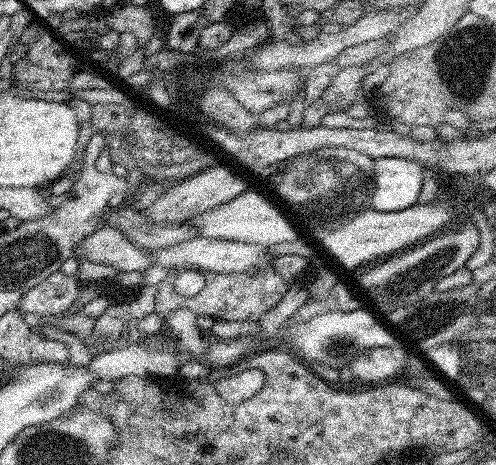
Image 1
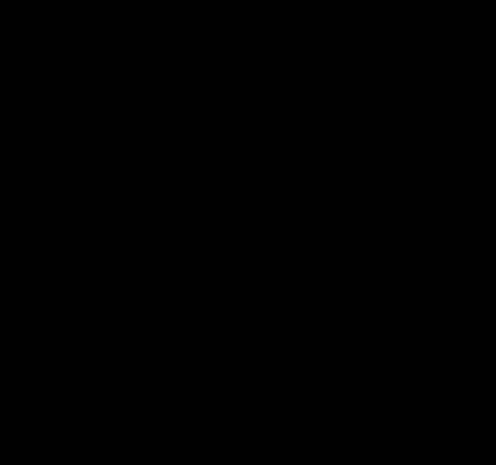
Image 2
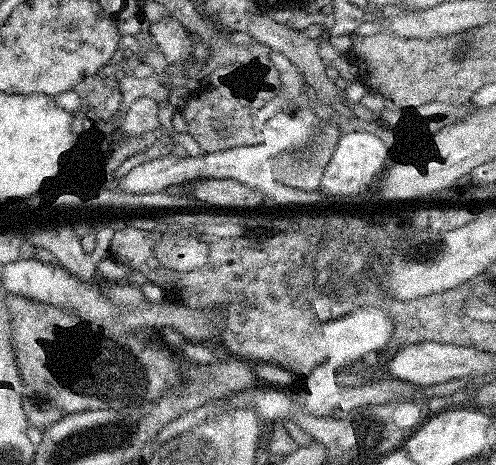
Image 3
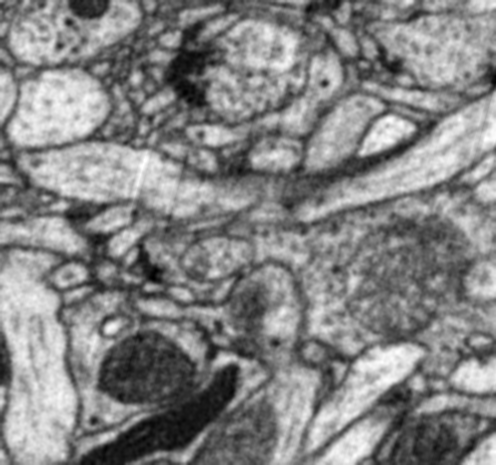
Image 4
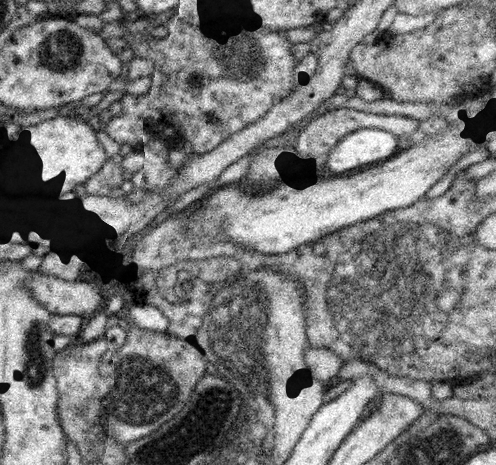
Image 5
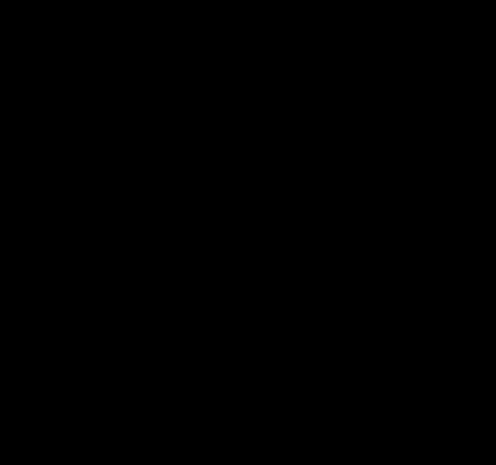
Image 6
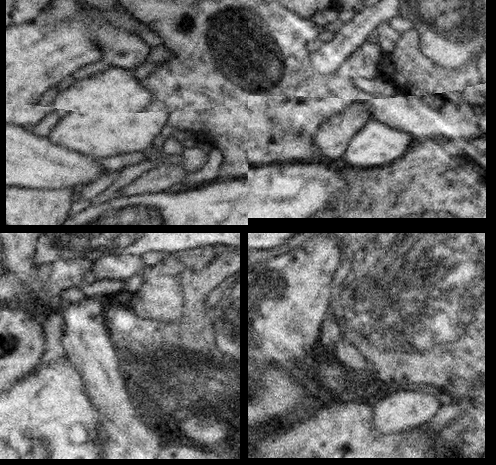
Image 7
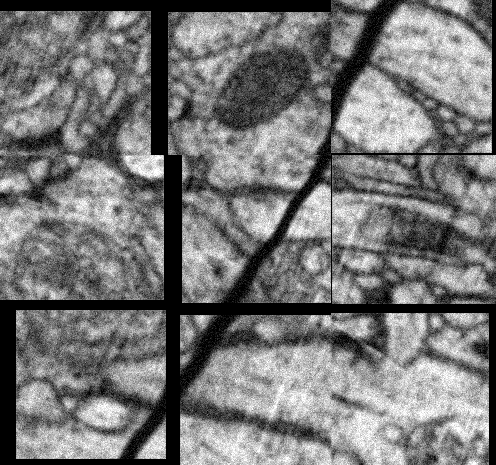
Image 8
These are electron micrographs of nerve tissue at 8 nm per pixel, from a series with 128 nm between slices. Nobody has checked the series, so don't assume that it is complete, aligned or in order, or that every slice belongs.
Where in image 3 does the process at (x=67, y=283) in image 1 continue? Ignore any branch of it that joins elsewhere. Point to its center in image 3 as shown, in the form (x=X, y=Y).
(x=60, y=238)

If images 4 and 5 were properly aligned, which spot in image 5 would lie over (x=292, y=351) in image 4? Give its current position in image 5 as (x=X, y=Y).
(x=280, y=371)

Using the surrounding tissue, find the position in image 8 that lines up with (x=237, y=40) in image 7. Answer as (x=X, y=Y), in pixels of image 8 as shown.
(x=278, y=73)

